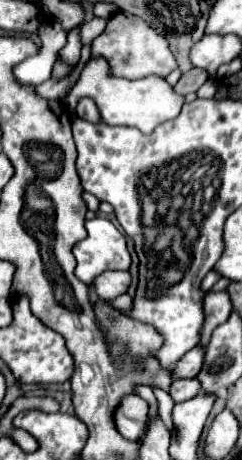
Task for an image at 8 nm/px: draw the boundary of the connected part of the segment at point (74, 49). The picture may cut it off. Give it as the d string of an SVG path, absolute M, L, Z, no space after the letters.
M73 27L73 29L67 31L67 45L61 49L61 57L63 57L67 63L73 63L73 65L79 63L81 47L83 47L79 29L81 29L81 27Z

